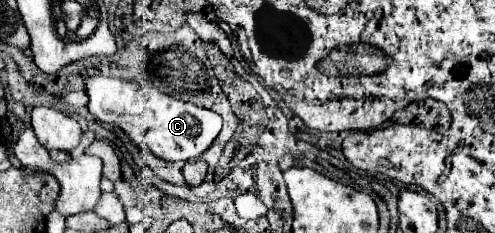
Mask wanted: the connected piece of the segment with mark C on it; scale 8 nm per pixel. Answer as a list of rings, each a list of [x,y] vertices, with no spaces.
[[[92,76],[86,78],[86,94],[90,98],[88,108],[96,120],[122,128],[134,144],[148,148],[154,156],[168,162],[188,162],[202,156],[222,130],[222,116],[200,108],[192,102],[184,102],[162,94],[152,84],[136,84],[124,78]]]

